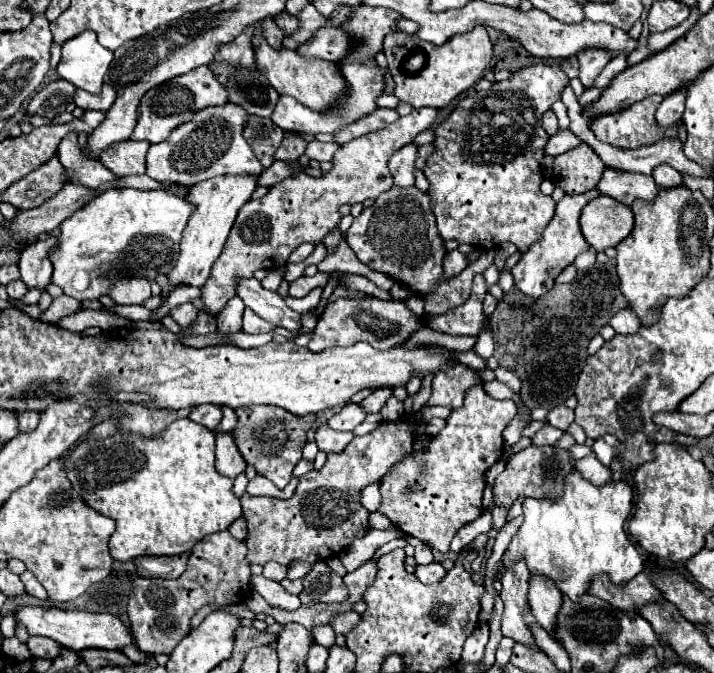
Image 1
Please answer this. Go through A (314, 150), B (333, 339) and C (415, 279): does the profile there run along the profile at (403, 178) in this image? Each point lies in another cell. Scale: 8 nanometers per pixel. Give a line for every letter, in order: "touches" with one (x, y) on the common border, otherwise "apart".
A: apart
B: apart
C: touches (404, 186)

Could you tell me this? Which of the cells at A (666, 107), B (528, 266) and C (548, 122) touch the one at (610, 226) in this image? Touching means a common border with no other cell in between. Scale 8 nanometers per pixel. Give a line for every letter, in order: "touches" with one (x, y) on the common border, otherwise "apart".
A: apart
B: touches (579, 222)
C: apart

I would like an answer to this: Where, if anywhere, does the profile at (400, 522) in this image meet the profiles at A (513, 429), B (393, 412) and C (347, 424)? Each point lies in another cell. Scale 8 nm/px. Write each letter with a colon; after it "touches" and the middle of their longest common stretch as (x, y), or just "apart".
A: touches (504, 429)
B: apart
C: apart

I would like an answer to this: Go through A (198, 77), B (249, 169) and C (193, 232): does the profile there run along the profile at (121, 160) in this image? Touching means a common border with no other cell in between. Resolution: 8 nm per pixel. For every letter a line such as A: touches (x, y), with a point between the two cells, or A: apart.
A: touches (140, 139)
B: touches (145, 158)
C: apart

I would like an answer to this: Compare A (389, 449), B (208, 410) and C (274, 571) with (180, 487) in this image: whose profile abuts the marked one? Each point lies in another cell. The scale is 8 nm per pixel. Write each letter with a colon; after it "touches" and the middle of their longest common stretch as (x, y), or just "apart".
A: touches (241, 507)
B: touches (200, 423)
C: apart

